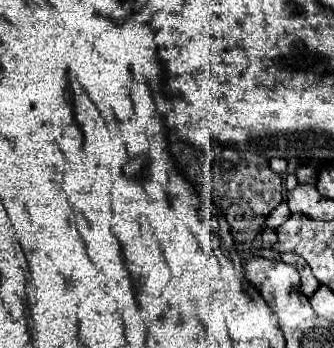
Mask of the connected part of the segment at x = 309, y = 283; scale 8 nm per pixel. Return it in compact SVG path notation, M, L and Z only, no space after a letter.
M300 258L298 262L296 262L296 268L298 268L298 272L300 272L300 276L302 276L302 290L304 290L304 294L310 298L316 290L318 290L318 280L312 276L312 272L310 272L310 268L308 268L308 264Z

